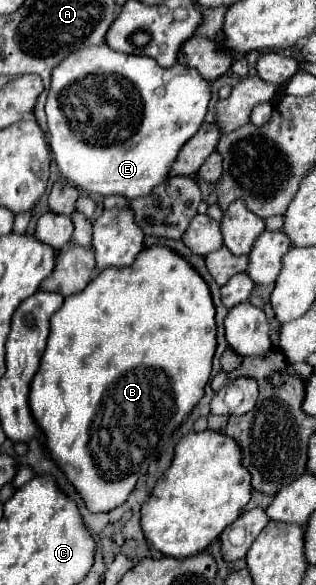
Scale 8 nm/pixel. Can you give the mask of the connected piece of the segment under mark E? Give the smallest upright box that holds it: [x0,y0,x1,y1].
[45,43,211,201]

